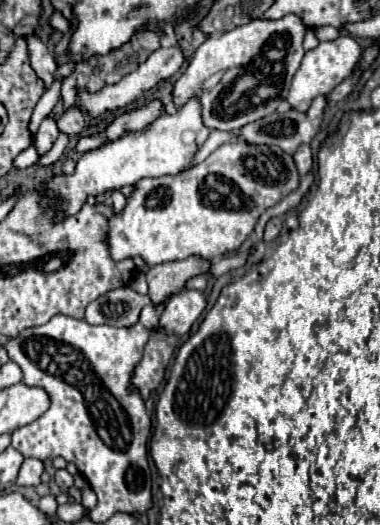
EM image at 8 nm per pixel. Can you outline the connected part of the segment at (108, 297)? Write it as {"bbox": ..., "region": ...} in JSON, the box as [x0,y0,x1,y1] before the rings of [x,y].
{"bbox":[84,286,150,326],"region":[[[130,286],[110,290],[86,306],[84,320],[88,324],[132,326],[140,316],[140,310],[150,302],[148,296],[134,292]]]}

